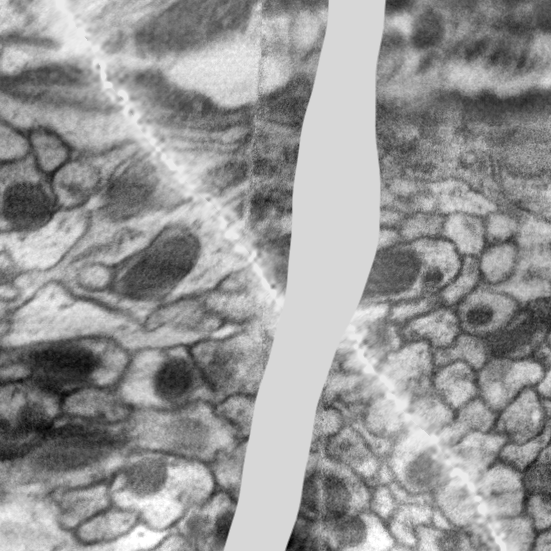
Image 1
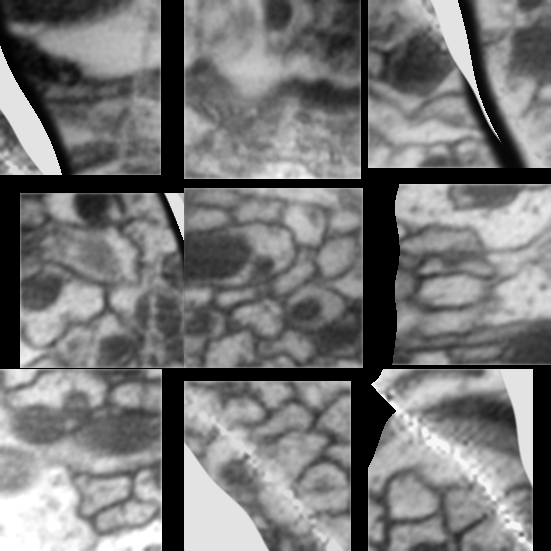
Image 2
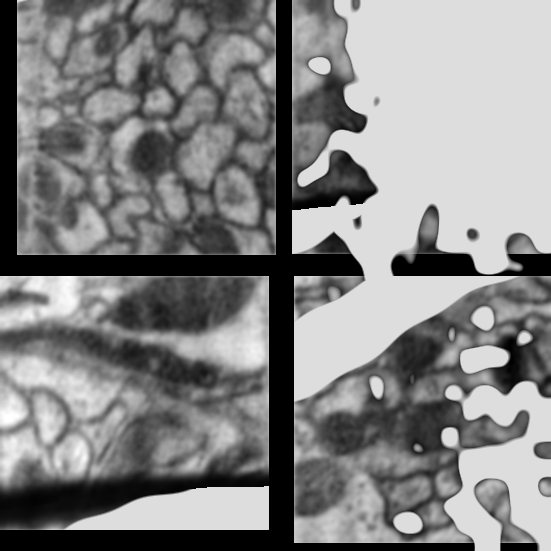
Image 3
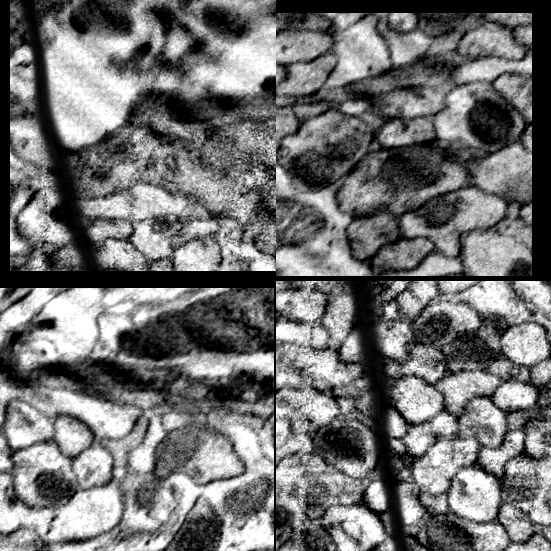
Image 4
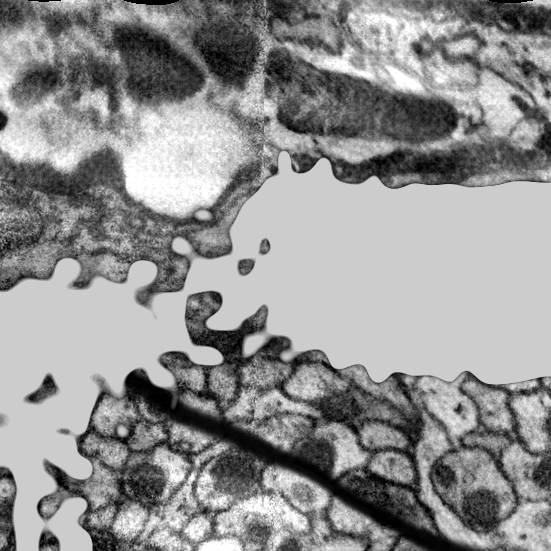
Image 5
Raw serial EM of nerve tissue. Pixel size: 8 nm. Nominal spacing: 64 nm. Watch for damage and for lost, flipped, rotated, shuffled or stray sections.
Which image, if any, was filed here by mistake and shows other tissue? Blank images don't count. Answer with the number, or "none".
none

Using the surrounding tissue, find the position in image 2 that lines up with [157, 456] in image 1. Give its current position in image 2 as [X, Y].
[56, 269]

